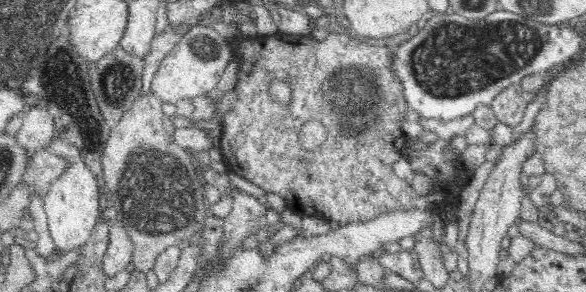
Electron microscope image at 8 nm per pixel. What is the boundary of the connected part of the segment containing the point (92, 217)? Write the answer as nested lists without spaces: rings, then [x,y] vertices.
[[[81,158],[71,160],[66,170],[51,182],[42,199],[56,253],[83,248],[91,243],[91,235],[101,213],[100,196],[98,181]]]

